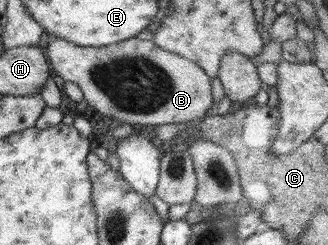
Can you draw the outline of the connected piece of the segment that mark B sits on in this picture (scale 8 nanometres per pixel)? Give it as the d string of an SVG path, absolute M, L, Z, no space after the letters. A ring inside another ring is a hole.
M133 37L107 46L84 47L59 38L48 44L45 54L63 80L79 86L90 107L116 122L149 128L157 124L191 122L205 117L214 106L211 80L205 71L192 60L159 48L152 40Z

